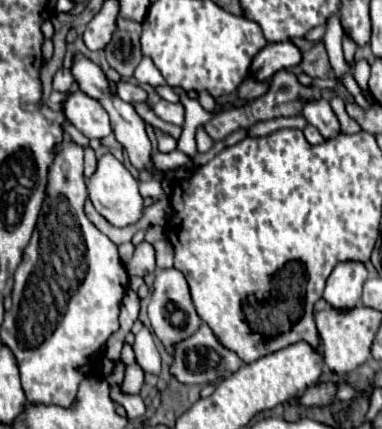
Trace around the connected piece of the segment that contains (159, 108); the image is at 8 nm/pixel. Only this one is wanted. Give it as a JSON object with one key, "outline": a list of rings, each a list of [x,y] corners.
{"outline":[[[157,101],[155,105],[153,105],[153,111],[155,111],[155,115],[159,117],[159,119],[163,119],[163,121],[169,121],[169,123],[173,123],[173,125],[181,125],[183,123],[183,115],[185,115],[185,111],[183,111],[183,105],[181,103],[167,103],[167,101]]]}

